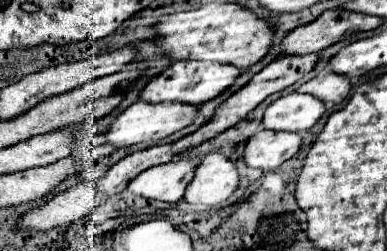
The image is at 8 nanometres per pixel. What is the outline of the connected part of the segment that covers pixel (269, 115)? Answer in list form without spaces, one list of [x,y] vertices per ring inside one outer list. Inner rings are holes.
[[[292,92],[268,104],[262,116],[262,126],[266,130],[284,130],[300,132],[314,126],[314,122],[326,112],[324,102],[316,100],[310,94]]]

